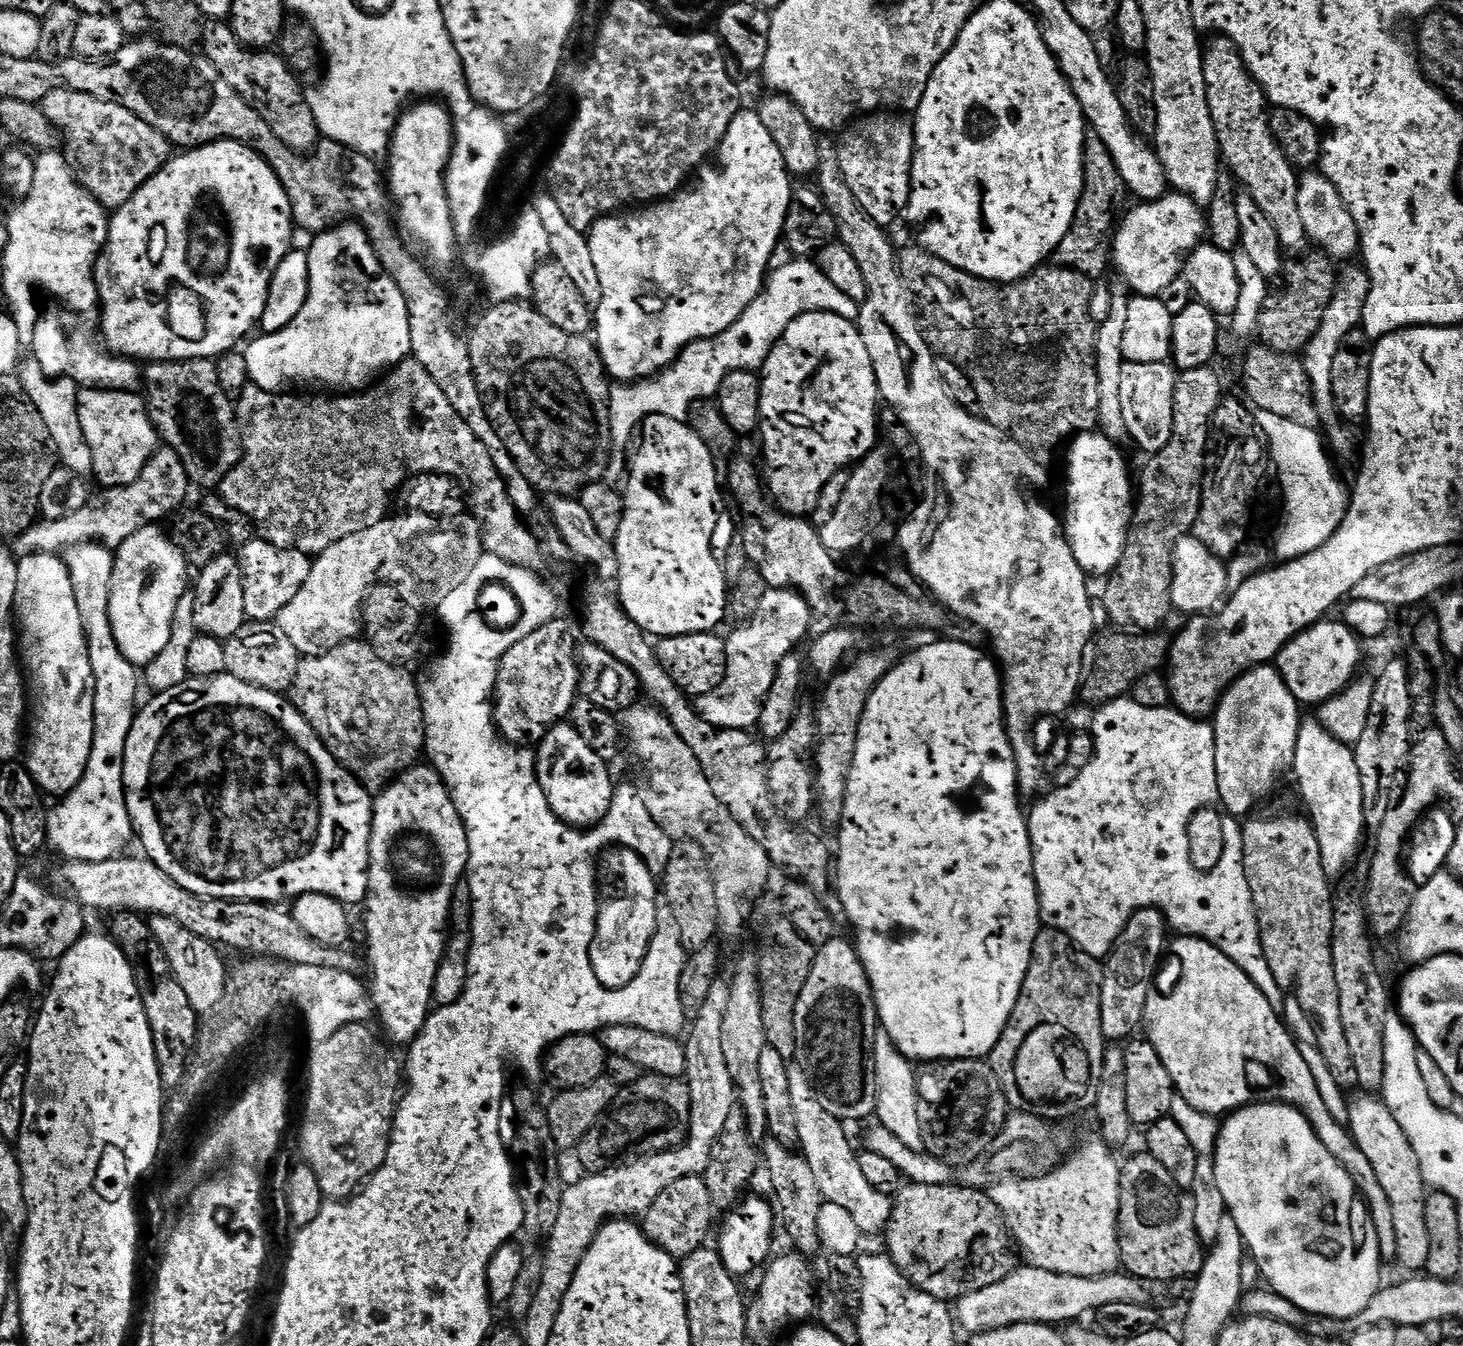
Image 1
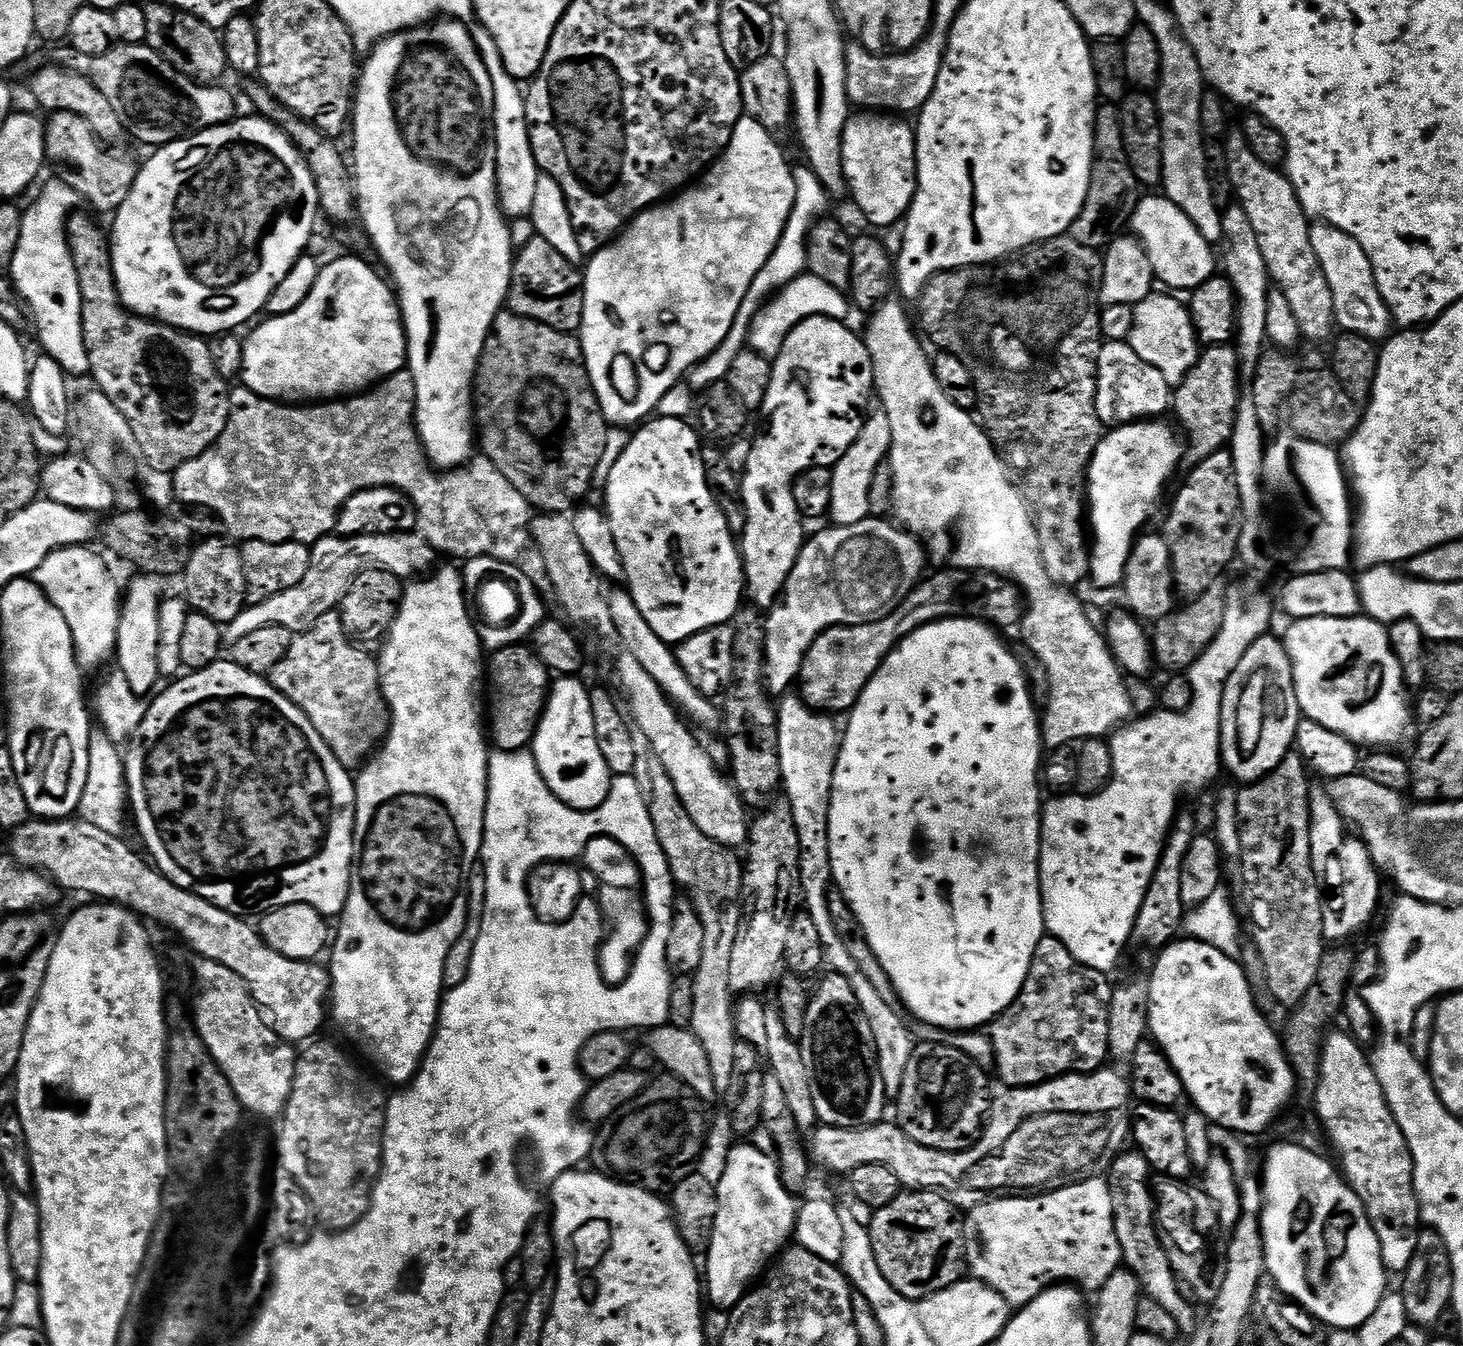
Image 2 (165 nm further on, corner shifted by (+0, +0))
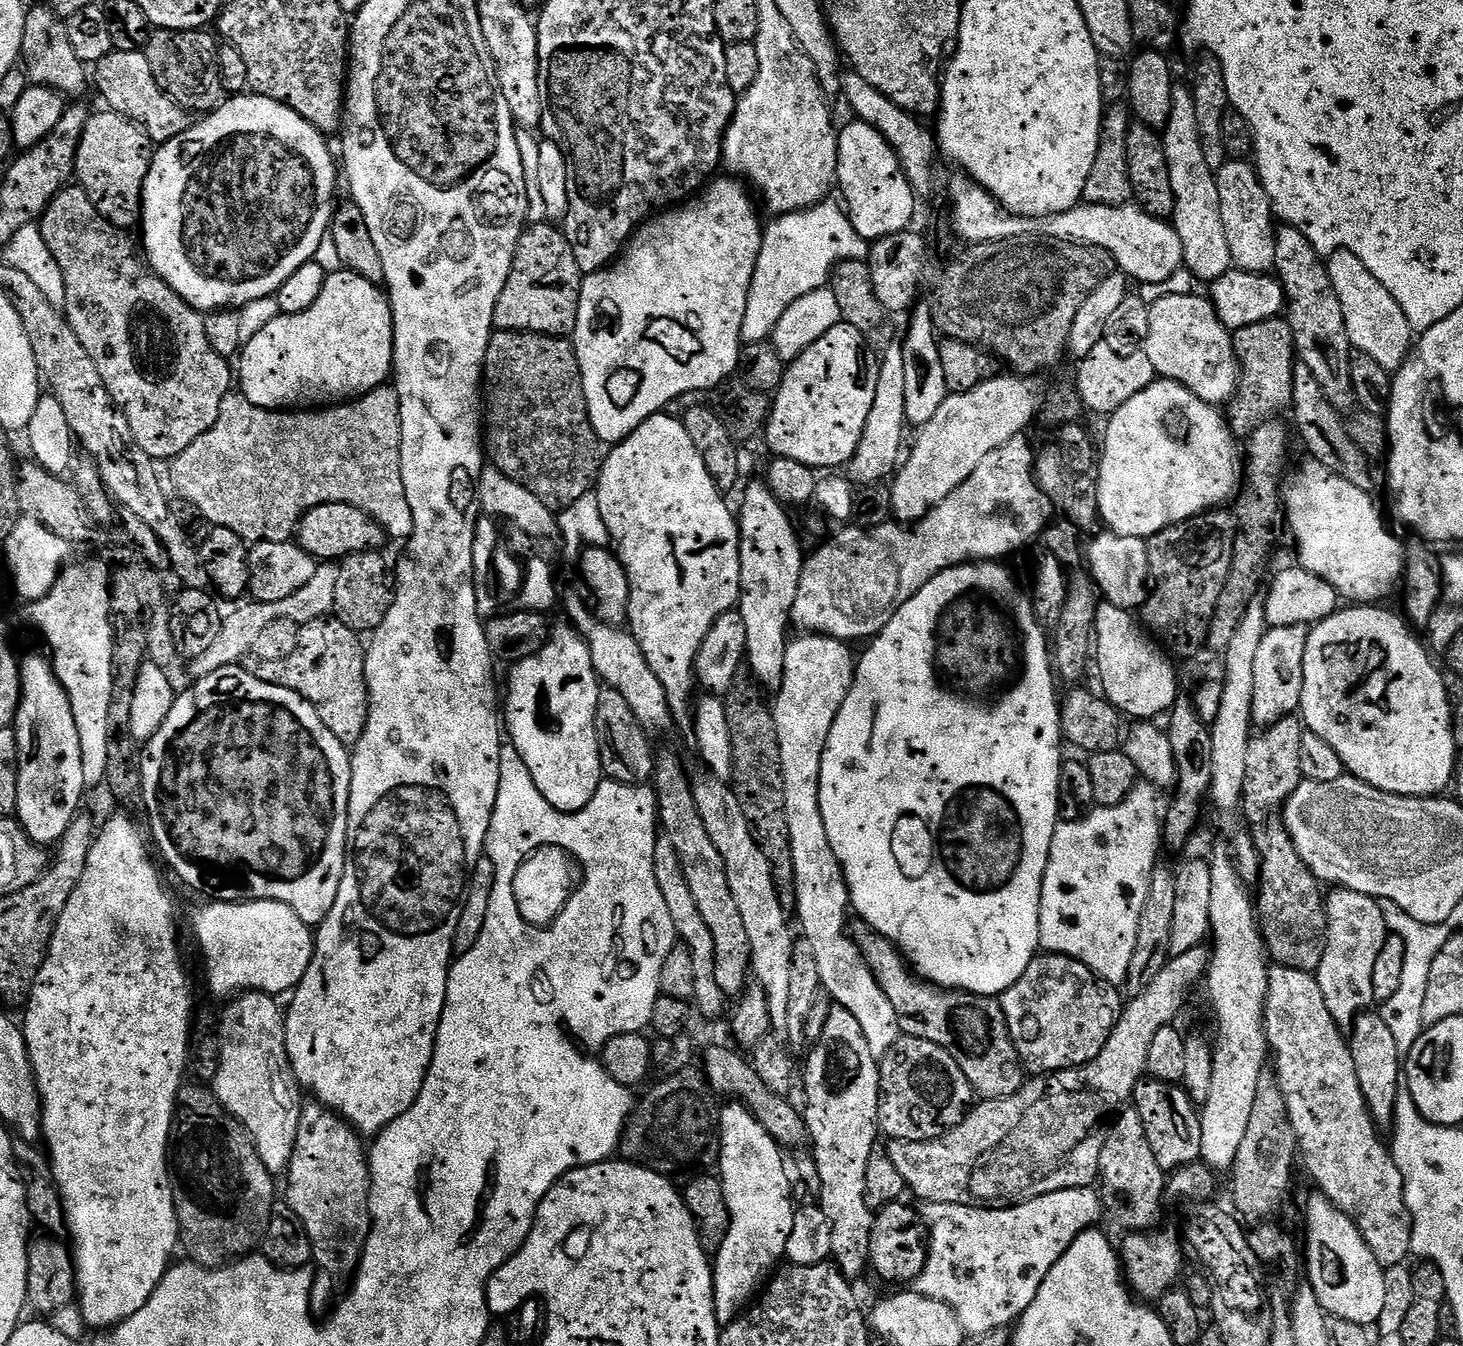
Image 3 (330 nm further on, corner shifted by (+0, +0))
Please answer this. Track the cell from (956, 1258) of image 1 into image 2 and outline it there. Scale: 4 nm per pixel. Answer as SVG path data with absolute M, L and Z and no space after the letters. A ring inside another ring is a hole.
M901 1191L890 1206L882 1206L871 1213L872 1224L867 1225L874 1258L882 1278L913 1302L925 1300L938 1290L946 1290L965 1279L964 1236L956 1221L957 1209L951 1200L938 1192Z

